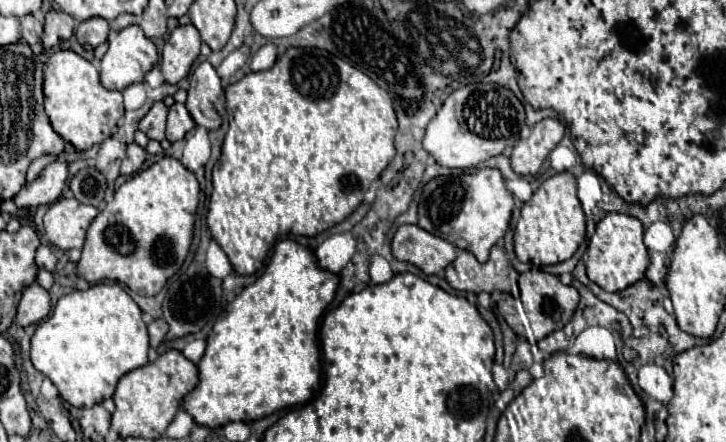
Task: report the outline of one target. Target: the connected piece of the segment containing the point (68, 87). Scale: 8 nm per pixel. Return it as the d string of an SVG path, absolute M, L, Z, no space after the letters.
M73 50L53 52L43 70L43 94L45 94L45 114L51 120L53 130L67 142L71 142L79 152L109 138L111 128L123 116L123 96L101 86L97 68L75 54Z

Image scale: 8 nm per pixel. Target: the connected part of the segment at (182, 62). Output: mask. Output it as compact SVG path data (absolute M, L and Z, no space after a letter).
M193 24L179 26L171 34L161 54L161 72L165 76L165 82L177 84L179 80L187 78L193 62L199 56L199 46L201 38Z

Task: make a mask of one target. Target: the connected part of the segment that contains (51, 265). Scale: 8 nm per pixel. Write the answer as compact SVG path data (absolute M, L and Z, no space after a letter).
M43 244L43 246L39 246L39 250L37 250L37 266L39 268L45 268L45 270L49 270L49 272L55 272L55 264L57 264L57 256L53 254L53 250L51 250L51 246L47 246L47 244Z

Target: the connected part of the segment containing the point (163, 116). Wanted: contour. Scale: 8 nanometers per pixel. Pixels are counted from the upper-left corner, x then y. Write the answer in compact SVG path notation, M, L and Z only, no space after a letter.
M157 102L149 114L139 122L139 130L147 134L151 140L163 140L165 138L165 122L167 122L167 108L163 102Z

